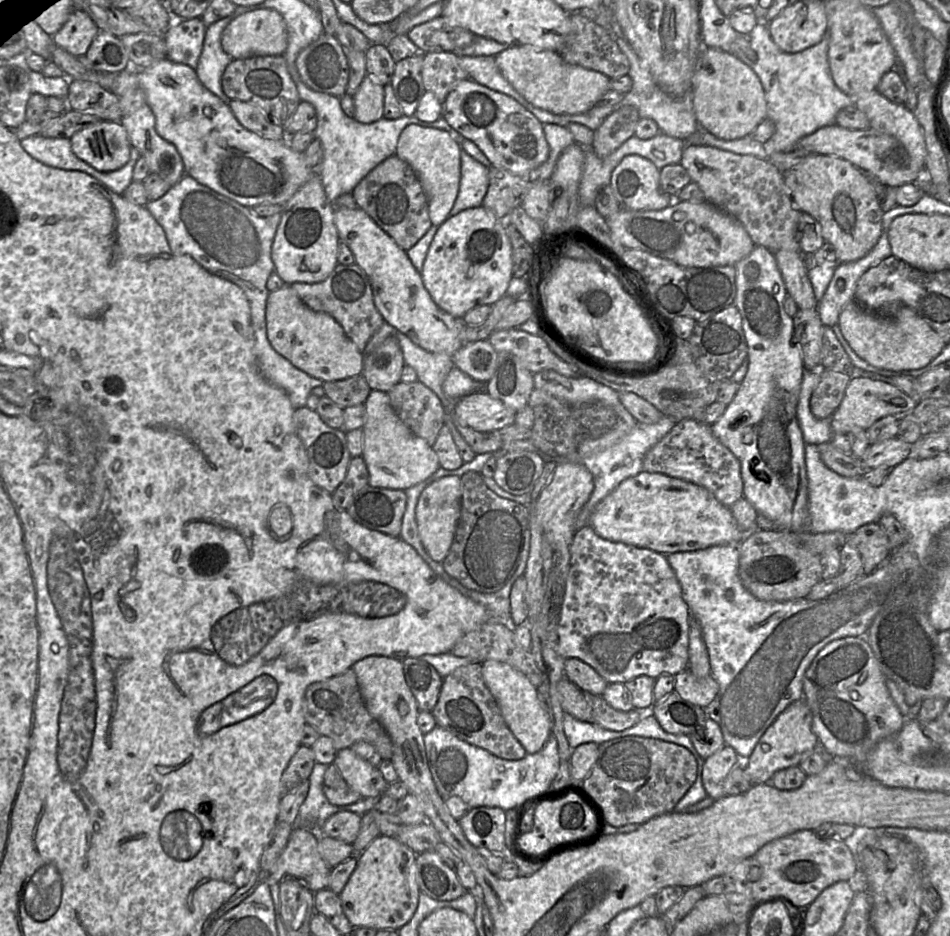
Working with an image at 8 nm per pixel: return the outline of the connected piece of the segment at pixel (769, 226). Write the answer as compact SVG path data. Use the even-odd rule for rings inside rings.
M686 144L680 164L686 169L691 180L699 185L704 193L705 201L736 218L744 226L755 245L764 246L773 253L781 249L801 252L796 240L796 231L803 211L795 206L790 190L785 184L784 173L769 160L753 155L736 154L704 144Z

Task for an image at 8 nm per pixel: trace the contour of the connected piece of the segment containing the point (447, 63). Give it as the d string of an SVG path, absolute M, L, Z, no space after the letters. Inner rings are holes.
M423 53L424 88L434 93L442 104L455 85L466 79L470 79L468 73L459 65L459 58L455 53Z

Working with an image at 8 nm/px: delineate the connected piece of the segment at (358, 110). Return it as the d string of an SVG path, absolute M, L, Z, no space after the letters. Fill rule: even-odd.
M366 75L358 90L352 96L354 103L353 118L360 123L370 124L383 117L384 86L372 76Z

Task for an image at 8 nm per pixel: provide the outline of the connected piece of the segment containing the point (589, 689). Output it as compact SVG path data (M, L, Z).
M568 658L564 663L564 676L584 693L602 696L608 683L588 664Z

